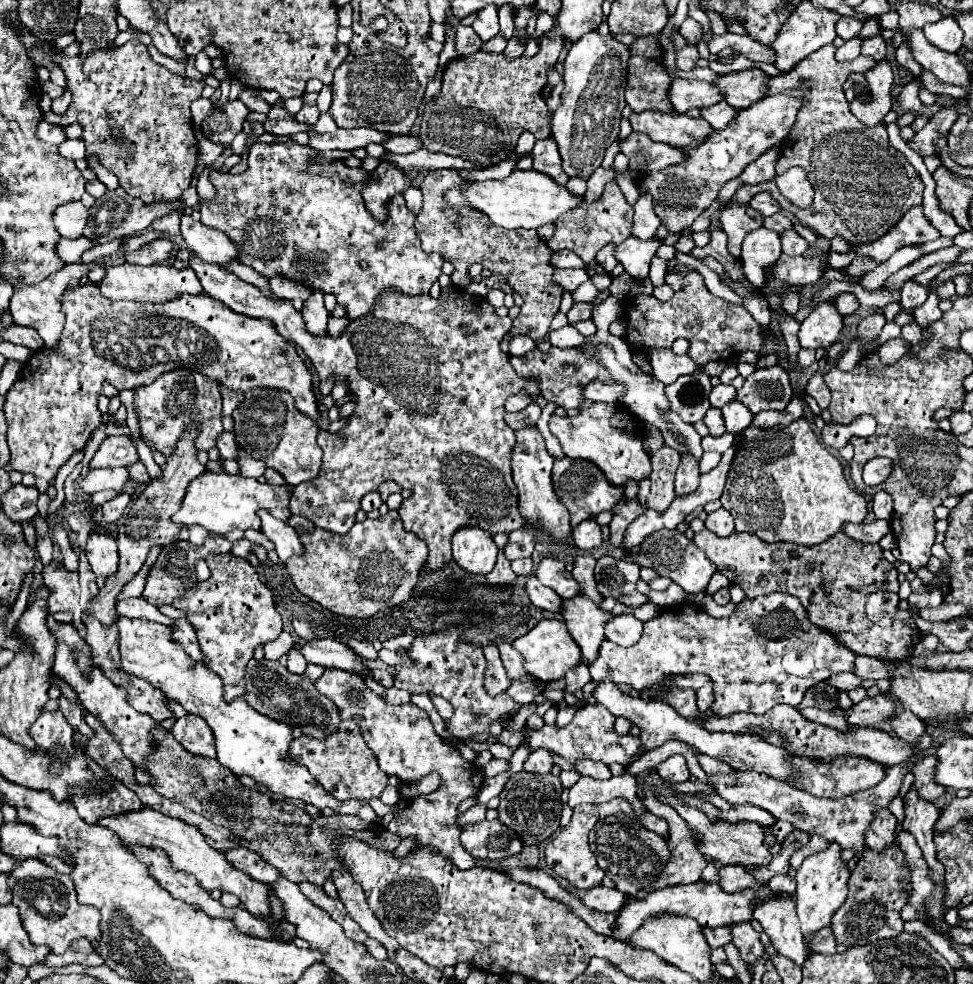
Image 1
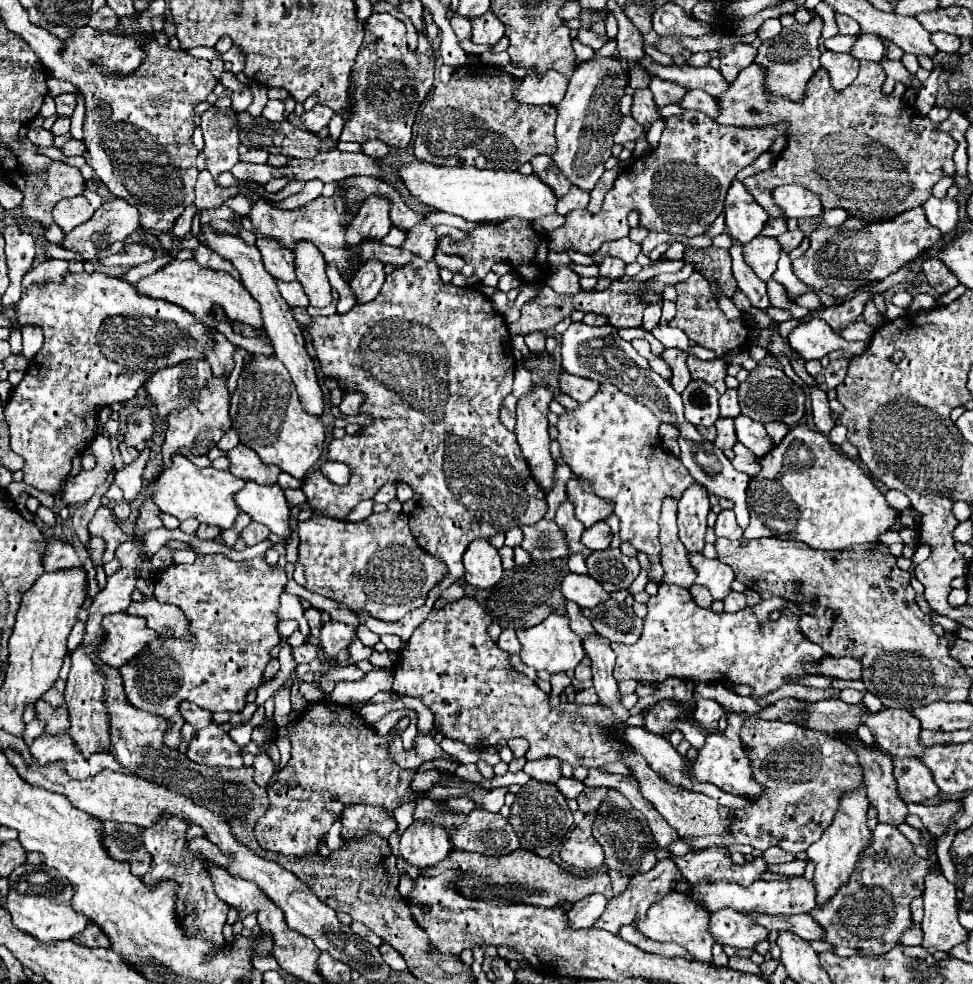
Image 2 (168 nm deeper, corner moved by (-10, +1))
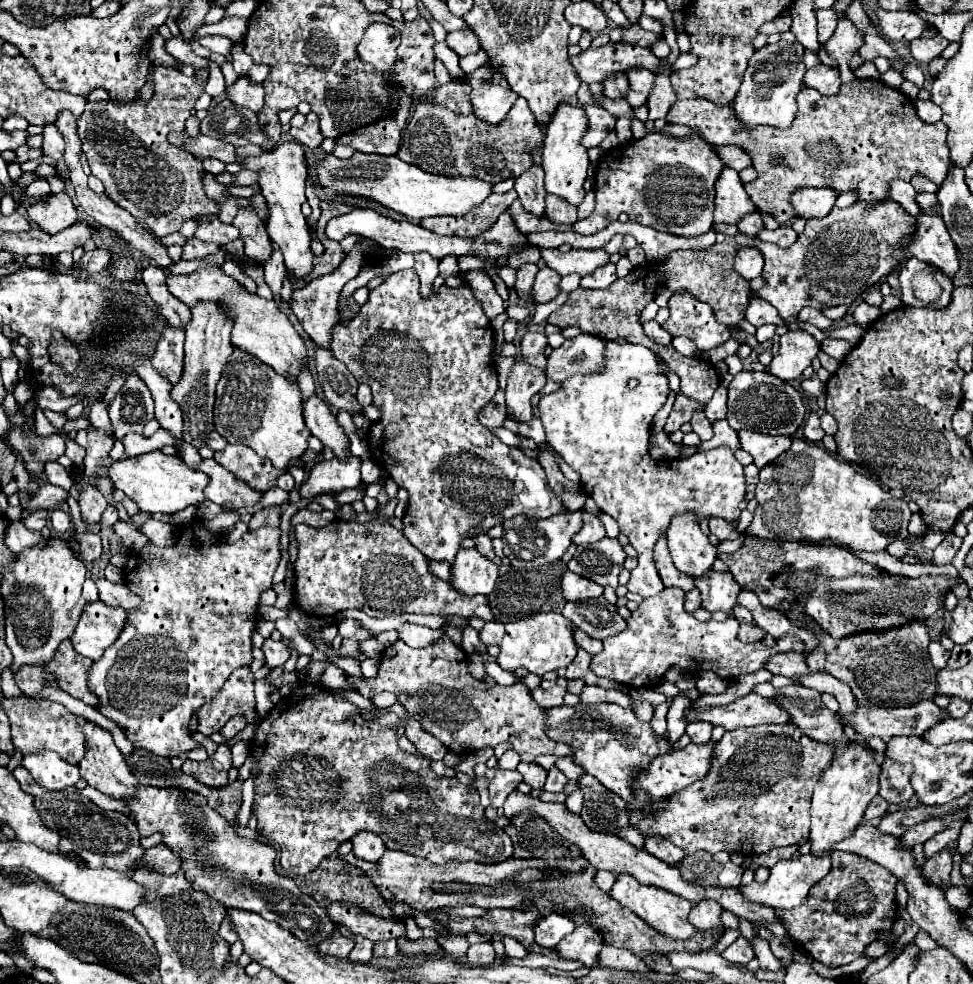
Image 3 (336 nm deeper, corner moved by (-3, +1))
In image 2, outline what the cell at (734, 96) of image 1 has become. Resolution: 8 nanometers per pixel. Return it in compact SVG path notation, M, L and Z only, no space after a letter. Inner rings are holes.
M651 57L643 59L641 63L655 77L675 81L687 89L703 89L713 97L723 95L731 87L727 85L727 81L723 81L723 75L719 75L719 69L713 69L713 67L689 67L689 65L665 67L661 63L655 63Z

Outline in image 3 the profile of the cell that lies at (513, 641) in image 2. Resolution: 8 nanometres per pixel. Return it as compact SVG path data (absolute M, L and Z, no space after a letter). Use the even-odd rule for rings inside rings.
M498 621L484 623L484 627L480 629L480 641L484 641L484 645L498 645L502 637L504 637L504 625Z

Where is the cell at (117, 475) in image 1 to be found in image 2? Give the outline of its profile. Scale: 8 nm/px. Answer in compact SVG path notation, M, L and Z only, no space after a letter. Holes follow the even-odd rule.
M97 435L95 441L91 443L91 449L97 457L97 465L89 471L79 473L77 477L69 479L65 483L65 489L61 493L63 503L83 503L89 501L95 493L95 489L99 485L103 485L103 481L107 481L107 477L111 477L115 473L115 465L113 465L113 453L109 447L109 439L103 435Z

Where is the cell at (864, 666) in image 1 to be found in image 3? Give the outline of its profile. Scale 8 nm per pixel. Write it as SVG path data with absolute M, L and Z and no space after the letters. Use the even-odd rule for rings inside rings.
M778 653L776 657L768 659L768 665L764 667L774 675L786 675L786 677L796 677L796 675L802 677L812 673L806 665L804 653Z

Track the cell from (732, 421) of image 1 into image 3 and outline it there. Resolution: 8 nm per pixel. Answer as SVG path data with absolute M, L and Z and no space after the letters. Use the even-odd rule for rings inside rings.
M740 431L738 437L742 443L742 449L754 457L756 467L770 465L792 443L790 437L772 437L772 435L752 433L752 431Z

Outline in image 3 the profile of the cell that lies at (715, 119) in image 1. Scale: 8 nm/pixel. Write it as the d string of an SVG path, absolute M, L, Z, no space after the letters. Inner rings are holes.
M656 73L656 85L652 87L652 93L648 95L648 101L646 101L646 107L650 109L648 119L654 121L658 117L666 117L674 101L676 101L676 95L668 77L662 77L662 73Z

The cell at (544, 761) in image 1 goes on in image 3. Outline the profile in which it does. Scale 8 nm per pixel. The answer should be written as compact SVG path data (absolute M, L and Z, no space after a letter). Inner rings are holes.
M520 761L518 771L522 773L524 783L526 783L526 785L530 785L532 789L542 789L542 787L544 787L544 781L546 781L546 771L544 771L540 765Z

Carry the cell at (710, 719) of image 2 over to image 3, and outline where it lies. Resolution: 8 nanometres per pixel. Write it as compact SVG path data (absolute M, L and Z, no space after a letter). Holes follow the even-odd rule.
M696 721L696 723L688 723L686 733L690 735L692 743L696 745L704 745L710 741L710 733L712 733L712 725L704 723L704 721Z

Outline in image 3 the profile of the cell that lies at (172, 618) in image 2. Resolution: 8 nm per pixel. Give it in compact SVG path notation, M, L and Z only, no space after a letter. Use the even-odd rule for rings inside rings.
M96 579L96 587L100 593L100 601L104 601L106 605L122 607L126 611L136 609L140 605L140 597L136 597L126 585L116 585L106 579Z

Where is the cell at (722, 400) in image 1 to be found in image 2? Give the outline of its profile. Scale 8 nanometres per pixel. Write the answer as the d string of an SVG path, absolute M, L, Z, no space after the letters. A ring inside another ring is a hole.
M727 389L719 397L719 409L723 417L737 417L739 415L739 401L737 401L737 389Z

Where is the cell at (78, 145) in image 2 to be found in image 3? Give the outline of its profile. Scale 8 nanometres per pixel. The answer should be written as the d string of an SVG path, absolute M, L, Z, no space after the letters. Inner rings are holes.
M46 125L43 127L44 143L42 143L42 153L50 157L52 161L60 161L64 155L64 139L60 137L60 131L56 125Z

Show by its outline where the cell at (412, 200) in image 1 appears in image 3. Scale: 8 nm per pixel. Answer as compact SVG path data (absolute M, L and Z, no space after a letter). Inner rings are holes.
M414 253L416 259L416 273L420 277L420 293L426 297L432 293L432 285L438 277L438 261L428 257L428 253Z

